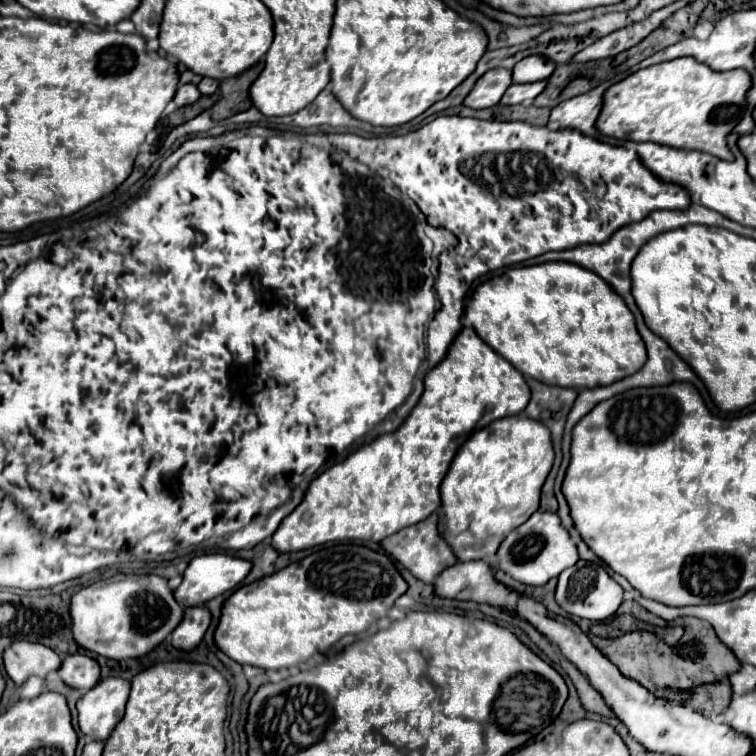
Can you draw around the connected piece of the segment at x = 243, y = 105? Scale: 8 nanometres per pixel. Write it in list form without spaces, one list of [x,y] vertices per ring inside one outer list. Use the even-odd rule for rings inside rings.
[[[260,61],[254,67],[250,67],[248,71],[240,73],[238,77],[222,81],[220,83],[220,99],[210,109],[210,117],[214,121],[222,121],[222,119],[232,117],[234,113],[240,113],[240,111],[246,111],[248,107],[252,107],[248,89],[250,89],[252,81],[262,73],[262,69],[264,69],[264,63]]]

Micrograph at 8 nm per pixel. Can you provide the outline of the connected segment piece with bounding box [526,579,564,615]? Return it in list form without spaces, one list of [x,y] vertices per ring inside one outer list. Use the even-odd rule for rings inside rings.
[[[550,579],[548,585],[542,585],[542,587],[530,587],[530,589],[526,589],[526,591],[530,591],[532,597],[536,597],[538,601],[542,601],[542,603],[548,607],[548,611],[550,611],[552,615],[562,615],[562,613],[564,613],[564,611],[560,609],[560,605],[554,601],[556,579]]]

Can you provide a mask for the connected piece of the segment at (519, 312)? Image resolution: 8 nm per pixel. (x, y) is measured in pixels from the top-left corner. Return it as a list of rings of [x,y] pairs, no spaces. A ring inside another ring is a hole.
[[[548,261],[548,263],[540,263],[540,265],[532,265],[532,267],[516,267],[506,271],[504,275],[498,275],[486,283],[482,283],[474,295],[472,301],[466,307],[464,313],[464,325],[470,325],[478,337],[482,337],[482,341],[486,341],[490,347],[494,347],[494,351],[498,355],[502,355],[506,361],[510,361],[520,373],[534,377],[542,383],[554,383],[558,387],[574,387],[574,389],[586,389],[586,387],[598,387],[598,385],[610,385],[618,379],[624,379],[628,375],[632,375],[634,371],[638,371],[644,363],[646,363],[646,347],[644,341],[636,329],[636,321],[632,311],[628,309],[628,305],[624,303],[624,299],[594,271],[588,271],[576,263],[568,263],[568,261]]]

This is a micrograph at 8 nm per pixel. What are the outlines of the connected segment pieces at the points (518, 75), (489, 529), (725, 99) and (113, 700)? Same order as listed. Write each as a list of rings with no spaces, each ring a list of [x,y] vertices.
[[[530,55],[526,59],[522,59],[514,69],[514,83],[536,83],[536,81],[544,81],[554,73],[556,65],[550,63],[550,59],[546,59],[544,55]]]
[[[512,415],[506,419],[498,419],[484,429],[470,435],[470,439],[458,449],[444,481],[440,487],[442,493],[442,507],[440,507],[440,521],[438,529],[442,537],[448,541],[452,551],[456,553],[458,561],[472,561],[472,559],[488,559],[496,555],[502,539],[518,525],[528,521],[528,517],[538,511],[540,507],[540,493],[542,485],[554,465],[554,445],[550,439],[550,431],[542,427],[542,423],[526,417],[526,415]]]
[[[680,57],[648,69],[640,69],[628,75],[624,81],[612,85],[604,95],[604,107],[596,121],[596,127],[602,135],[630,141],[652,141],[660,145],[706,151],[720,159],[734,159],[726,145],[726,137],[740,123],[746,111],[746,91],[752,87],[752,77],[746,69],[732,71],[714,71],[708,65],[696,61],[694,57]]]
[[[104,677],[94,685],[94,689],[78,699],[78,721],[84,735],[96,741],[106,741],[106,737],[124,717],[128,693],[130,683],[126,679]]]

